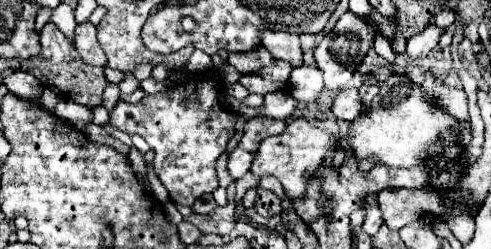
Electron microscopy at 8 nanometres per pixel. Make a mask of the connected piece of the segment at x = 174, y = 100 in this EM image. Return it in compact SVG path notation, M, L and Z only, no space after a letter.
M202 73L194 75L196 79L188 79L186 83L180 83L164 93L156 95L144 95L144 99L136 105L118 101L114 111L110 113L110 125L114 129L120 129L128 135L140 135L144 141L150 145L154 151L154 171L166 191L170 193L170 199L178 205L192 205L200 195L204 193L214 193L218 189L218 177L216 177L216 159L226 151L228 141L234 135L234 123L236 123L236 113L224 109L218 99L218 83Z

